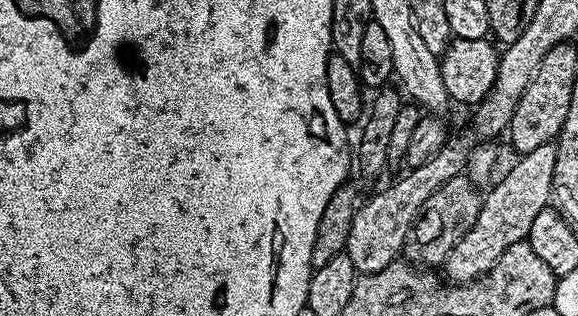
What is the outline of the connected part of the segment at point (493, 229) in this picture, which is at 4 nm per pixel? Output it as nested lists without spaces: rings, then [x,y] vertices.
[[[550,143],[543,147],[535,147],[535,151],[520,154],[517,162],[505,173],[505,178],[488,194],[484,194],[479,211],[479,219],[451,247],[451,251],[443,262],[444,276],[450,282],[460,283],[474,281],[483,276],[507,251],[507,247],[515,247],[515,243],[526,240],[531,231],[531,223],[535,223],[539,211],[550,208],[553,195],[553,180],[555,179],[556,144]]]

